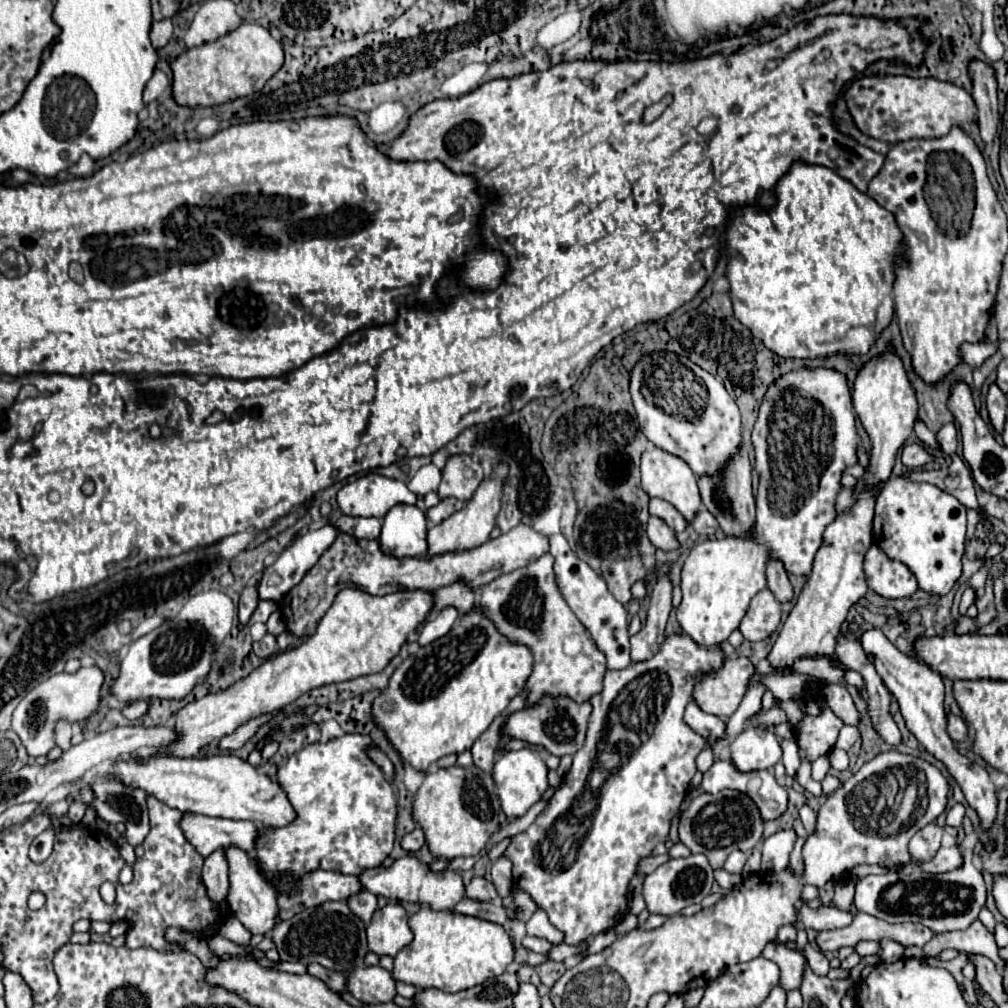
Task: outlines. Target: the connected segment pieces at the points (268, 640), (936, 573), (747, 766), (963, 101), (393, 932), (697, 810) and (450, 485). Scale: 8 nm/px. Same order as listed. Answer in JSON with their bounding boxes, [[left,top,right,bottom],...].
[[254,633,276,657],[872,477,966,595],[730,727,782,771],[844,75,976,143],[366,903,412,957],[680,789,764,869],[438,455,484,501]]

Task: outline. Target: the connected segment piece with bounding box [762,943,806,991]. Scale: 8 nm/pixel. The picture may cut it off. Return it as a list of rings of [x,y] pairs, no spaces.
[[[768,943],[762,951],[762,957],[774,961],[778,967],[780,967],[780,981],[778,985],[786,991],[792,991],[792,989],[800,989],[800,983],[802,983],[802,975],[804,975],[804,969],[806,969],[806,959],[804,955],[800,955],[798,951],[792,951],[792,949],[786,949],[778,943]]]

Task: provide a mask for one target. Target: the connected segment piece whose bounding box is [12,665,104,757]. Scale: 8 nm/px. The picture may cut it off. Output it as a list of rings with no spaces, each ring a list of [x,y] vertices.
[[[98,665],[80,667],[76,673],[56,673],[46,681],[38,683],[26,697],[18,703],[12,713],[12,729],[20,737],[28,755],[48,755],[56,747],[54,725],[58,721],[68,721],[70,725],[80,725],[98,713],[100,689],[104,683],[104,673]]]

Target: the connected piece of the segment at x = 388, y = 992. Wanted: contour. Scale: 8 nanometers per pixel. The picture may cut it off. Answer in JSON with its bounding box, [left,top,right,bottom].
[346,965,396,1003]

